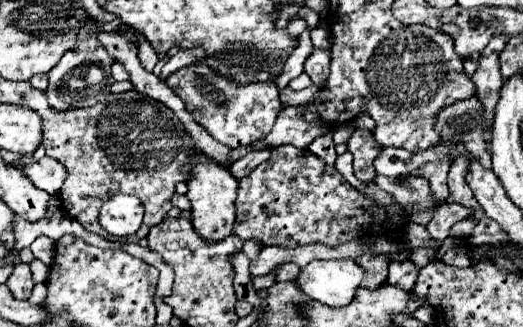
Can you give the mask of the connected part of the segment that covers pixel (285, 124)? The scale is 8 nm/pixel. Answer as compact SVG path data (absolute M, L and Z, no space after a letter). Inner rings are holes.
M288 106L288 108L284 108L284 110L282 110L282 114L278 114L274 128L270 130L270 134L268 134L264 140L252 142L250 146L240 146L240 148L234 148L234 150L230 152L230 158L228 158L226 162L220 162L220 166L230 166L230 162L236 162L238 158L246 156L250 150L278 148L278 146L282 146L282 144L292 144L292 146L296 146L296 148L308 148L308 146L310 146L310 142L312 142L318 134L324 134L326 130L328 130L328 126L318 126L318 124L314 124L314 122L302 122L302 116L298 114L298 108Z

